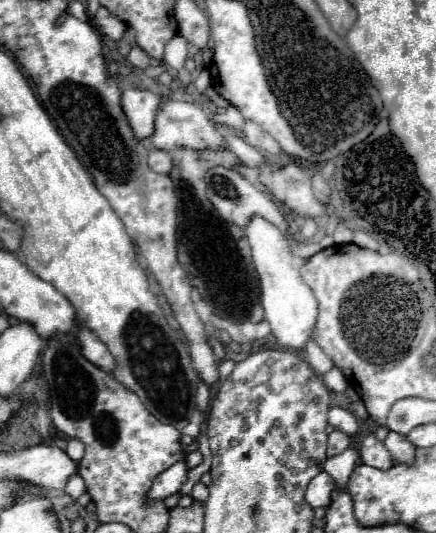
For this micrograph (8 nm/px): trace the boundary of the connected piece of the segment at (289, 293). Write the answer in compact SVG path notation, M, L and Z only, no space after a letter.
M252 216L246 226L246 236L252 248L252 262L260 278L260 300L264 308L264 320L270 324L272 334L276 336L280 346L304 348L316 324L318 304L310 288L300 278L300 262L296 262L296 256L292 254L284 232L262 216Z

